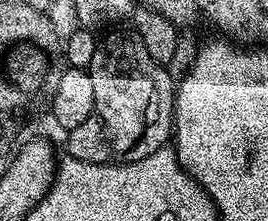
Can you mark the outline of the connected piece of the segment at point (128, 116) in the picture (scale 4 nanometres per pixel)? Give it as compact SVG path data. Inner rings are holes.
M128 35L102 39L95 50L95 58L91 58L87 71L95 93L95 110L91 110L91 118L87 118L83 126L68 129L69 141L64 150L76 160L92 164L130 164L139 158L155 154L170 143L173 130L174 77L170 76L166 65L147 54L147 46L143 46L136 35Z

